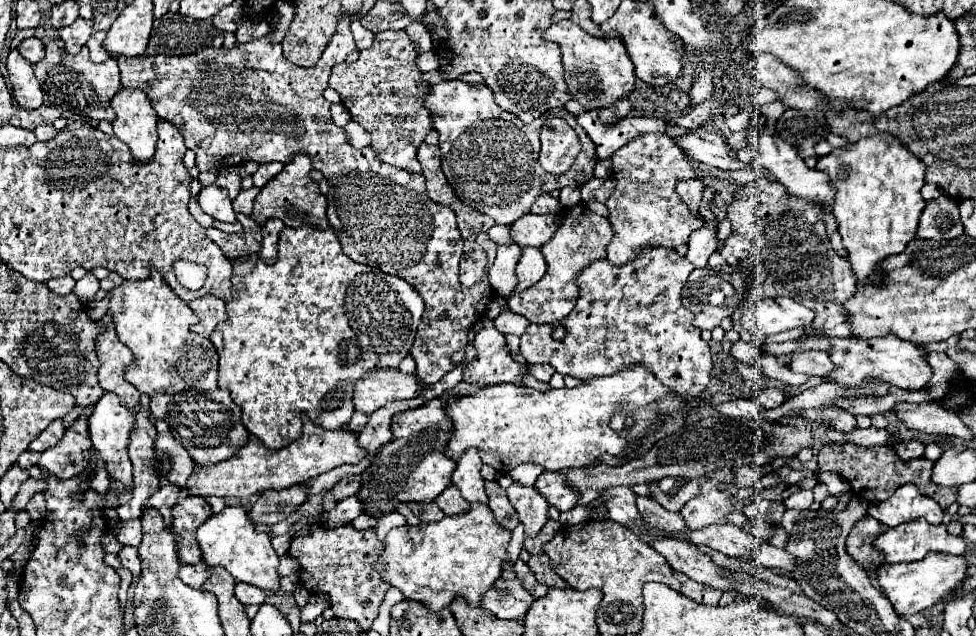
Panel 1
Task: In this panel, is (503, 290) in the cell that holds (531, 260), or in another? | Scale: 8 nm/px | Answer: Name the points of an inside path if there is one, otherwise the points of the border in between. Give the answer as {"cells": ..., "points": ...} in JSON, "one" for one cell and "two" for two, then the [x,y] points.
{"cells":"two","points":[[516,292],[518,280],[515,274],[515,270],[522,254],[522,248]]}

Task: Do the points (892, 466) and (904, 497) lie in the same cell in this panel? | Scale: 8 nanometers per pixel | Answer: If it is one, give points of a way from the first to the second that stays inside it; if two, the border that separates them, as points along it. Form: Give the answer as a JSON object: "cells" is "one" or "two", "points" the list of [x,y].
{"cells":"two","points":[[869,504],[887,501],[900,487],[912,484],[918,488],[922,495],[934,499],[945,510]]}

